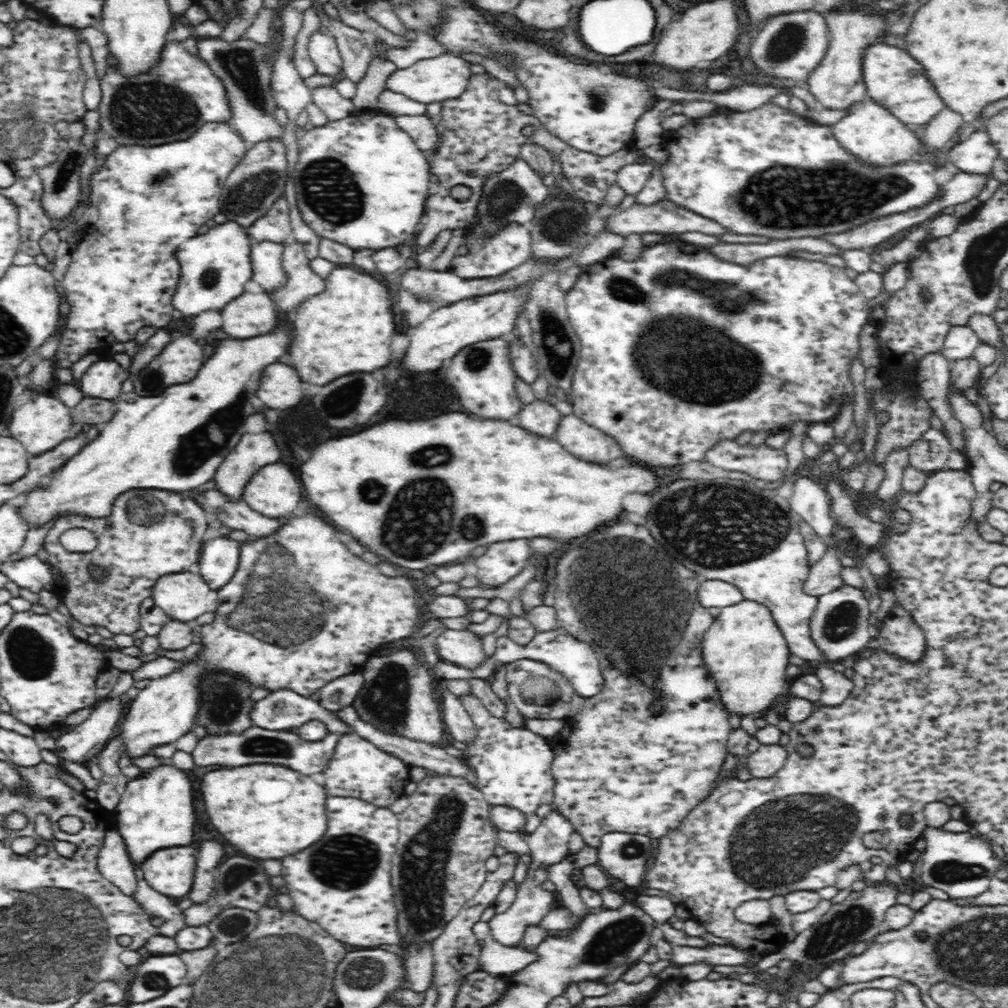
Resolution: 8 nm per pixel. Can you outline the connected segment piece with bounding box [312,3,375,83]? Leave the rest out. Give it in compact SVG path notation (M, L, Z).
M314 3L312 8L317 10L322 20L322 28L328 30L335 38L342 56L345 77L357 83L366 74L368 65L375 58L373 50L366 46L364 34L356 28L343 24L338 17L328 17L322 5Z

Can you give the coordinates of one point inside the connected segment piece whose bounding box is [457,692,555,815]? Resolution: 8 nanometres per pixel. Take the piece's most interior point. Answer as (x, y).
(512, 765)

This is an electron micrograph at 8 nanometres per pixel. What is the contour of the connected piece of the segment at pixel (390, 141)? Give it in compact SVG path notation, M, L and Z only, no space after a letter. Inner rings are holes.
M362 112L362 116L352 114L342 120L329 120L312 130L296 126L295 134L299 151L294 185L296 198L300 196L296 202L302 219L319 237L354 250L375 251L406 242L424 212L431 172L425 151L416 146L414 139L401 130L392 116L368 116L368 112Z

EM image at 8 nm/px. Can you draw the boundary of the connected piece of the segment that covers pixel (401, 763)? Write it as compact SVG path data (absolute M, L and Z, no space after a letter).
M356 733L342 734L332 758L323 771L328 796L354 797L386 808L404 794L411 766L398 755L392 755L361 738Z

